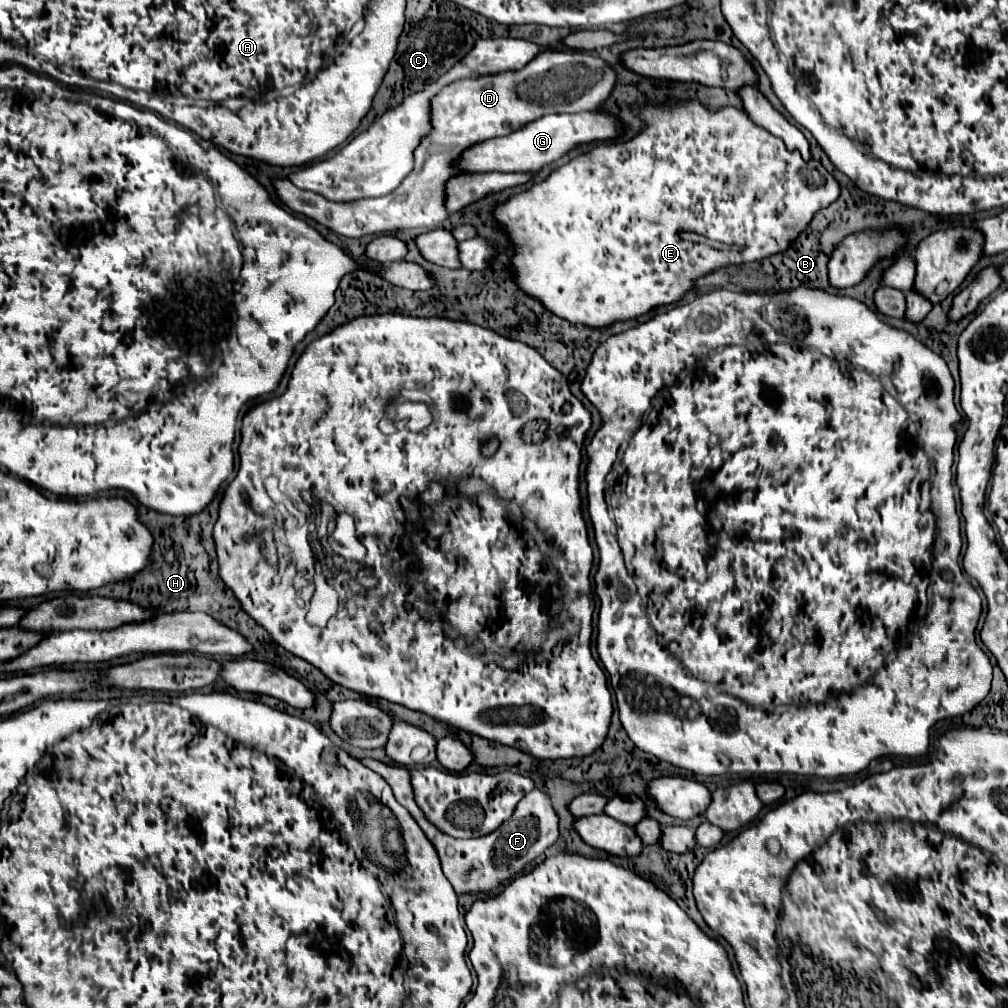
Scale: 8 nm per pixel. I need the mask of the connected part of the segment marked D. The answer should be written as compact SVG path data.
M543 51L543 53L539 53L539 57L531 59L531 63L527 63L523 69L501 71L495 75L483 75L479 79L461 79L461 81L455 81L453 85L443 87L441 93L437 93L431 99L431 133L427 137L423 137L423 141L415 149L415 167L393 193L379 197L379 199L357 199L357 201L349 201L349 203L335 203L335 201L329 201L329 199L315 195L311 191L301 191L295 185L291 185L291 181L287 181L287 179L275 179L273 187L279 195L279 199L291 211L301 213L309 219L315 219L317 223L325 225L327 229L331 229L339 235L351 237L351 239L359 239L363 235L397 231L397 229L413 229L413 227L435 229L439 223L443 223L443 219L449 217L449 213L445 211L445 205L443 205L445 181L457 175L453 163L459 157L459 153L463 153L463 149L471 147L473 143L485 141L485 139L509 135L509 133L517 131L519 127L523 127L525 123L535 121L535 119L549 115L549 113L593 111L609 97L613 85L615 85L615 71L599 57L591 57L591 55L581 53L581 51Z

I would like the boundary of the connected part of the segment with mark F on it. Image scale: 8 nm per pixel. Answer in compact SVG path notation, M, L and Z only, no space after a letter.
M359 759L363 765L367 765L371 771L379 773L393 789L395 799L411 813L411 817L419 823L419 827L423 829L423 833L427 835L427 839L433 843L439 859L441 859L441 867L445 877L451 881L453 889L457 895L467 895L467 893L491 893L493 889L497 889L501 883L513 879L517 873L521 873L529 863L533 863L537 857L541 857L545 853L547 847L551 847L557 837L559 837L559 817L551 807L551 799L539 791L533 789L527 797L523 797L515 809L515 813L511 815L511 819L507 819L497 831L485 835L485 837L477 837L477 839L453 839L447 837L445 833L441 833L435 825L431 825L423 811L417 807L417 803L413 801L413 789L409 783L409 771L397 765L385 765L377 759Z

